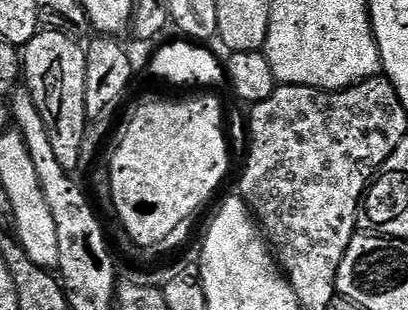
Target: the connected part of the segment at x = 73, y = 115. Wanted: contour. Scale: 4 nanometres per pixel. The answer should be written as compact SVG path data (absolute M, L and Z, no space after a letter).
M46 28L39 30L22 48L21 60L26 88L33 95L45 120L53 151L56 152L61 167L67 172L76 172L80 168L81 140L88 122L85 111L86 50L76 38Z

